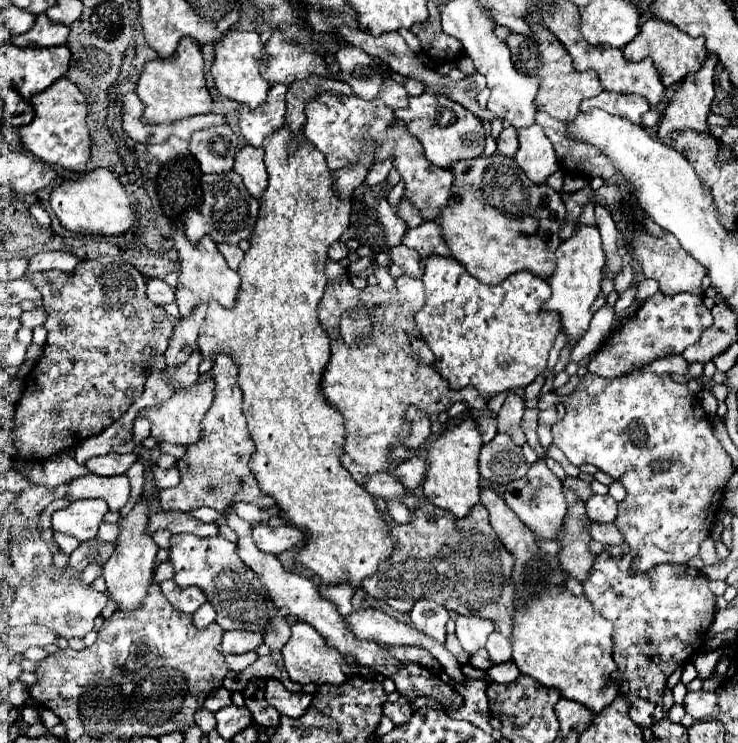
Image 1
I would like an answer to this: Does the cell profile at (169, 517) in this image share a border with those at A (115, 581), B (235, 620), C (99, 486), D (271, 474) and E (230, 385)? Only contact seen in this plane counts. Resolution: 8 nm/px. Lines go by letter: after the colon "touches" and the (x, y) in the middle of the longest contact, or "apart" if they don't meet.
A: touches (147, 527)
B: touches (195, 535)
C: apart
D: apart
E: touches (176, 509)

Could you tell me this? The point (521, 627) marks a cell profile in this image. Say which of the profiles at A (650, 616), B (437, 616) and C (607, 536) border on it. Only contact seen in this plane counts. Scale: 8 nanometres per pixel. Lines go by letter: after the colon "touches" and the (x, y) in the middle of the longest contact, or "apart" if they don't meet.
A: touches (612, 639)
B: apart
C: apart

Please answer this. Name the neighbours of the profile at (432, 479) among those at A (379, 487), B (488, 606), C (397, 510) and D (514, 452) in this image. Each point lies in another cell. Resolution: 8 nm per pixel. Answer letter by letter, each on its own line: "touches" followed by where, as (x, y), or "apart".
A: apart
B: touches (448, 510)
C: apart
D: touches (478, 460)

